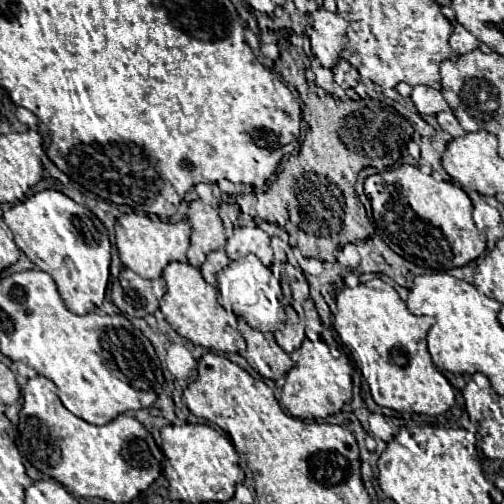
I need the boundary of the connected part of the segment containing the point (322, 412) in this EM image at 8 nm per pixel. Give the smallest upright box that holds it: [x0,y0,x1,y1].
[281,340,353,420]

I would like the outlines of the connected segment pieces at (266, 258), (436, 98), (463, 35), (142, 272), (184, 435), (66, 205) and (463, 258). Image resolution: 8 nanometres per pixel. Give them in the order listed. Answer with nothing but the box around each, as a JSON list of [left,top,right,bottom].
[[227,226,273,266],[411,86,449,114],[449,24,479,54],[115,214,191,278],[161,424,255,502],[3,190,111,314],[365,164,485,272]]

